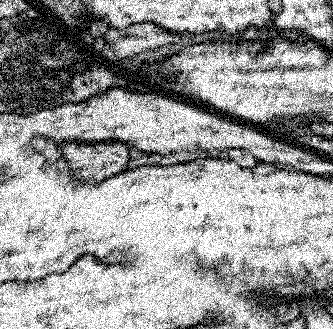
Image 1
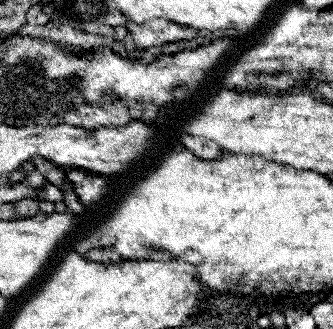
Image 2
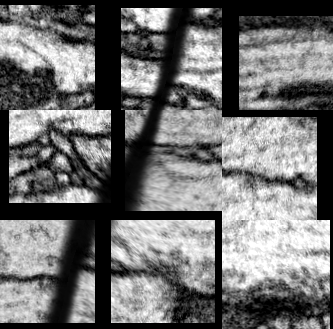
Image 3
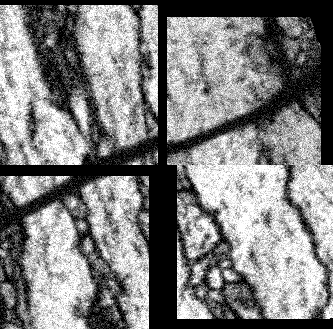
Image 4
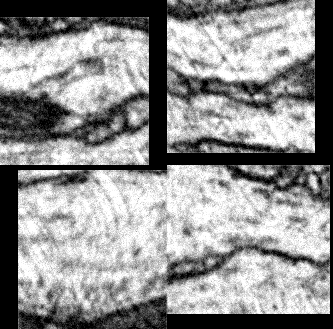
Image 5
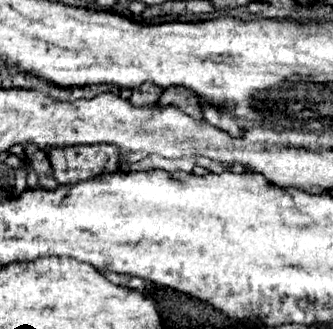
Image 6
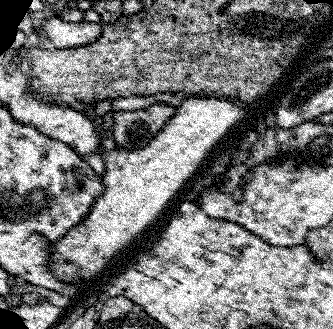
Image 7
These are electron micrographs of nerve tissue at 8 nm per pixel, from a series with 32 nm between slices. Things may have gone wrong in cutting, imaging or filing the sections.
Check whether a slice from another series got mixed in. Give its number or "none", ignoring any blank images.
7

